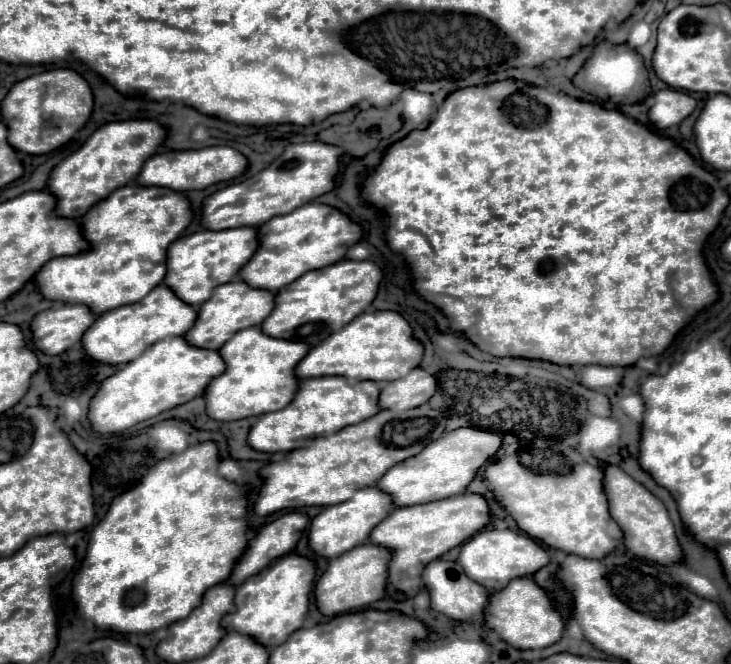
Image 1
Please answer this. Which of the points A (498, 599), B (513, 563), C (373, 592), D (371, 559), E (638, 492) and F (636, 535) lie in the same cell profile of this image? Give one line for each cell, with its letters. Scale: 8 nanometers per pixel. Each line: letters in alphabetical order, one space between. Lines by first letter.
A
B
C D
E F

